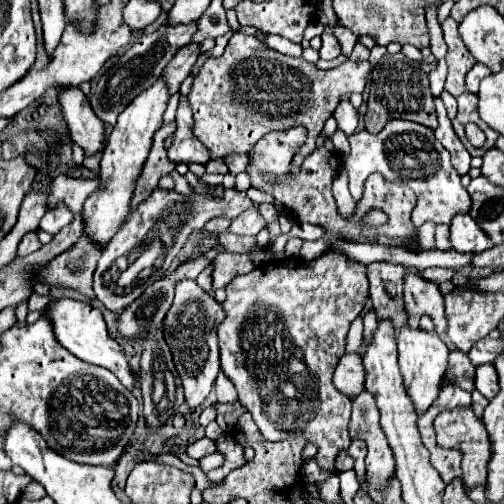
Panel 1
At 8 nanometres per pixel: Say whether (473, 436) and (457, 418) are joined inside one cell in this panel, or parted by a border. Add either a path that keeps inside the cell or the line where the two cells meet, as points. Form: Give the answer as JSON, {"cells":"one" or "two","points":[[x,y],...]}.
{"cells":"one","points":[[468,422]]}

